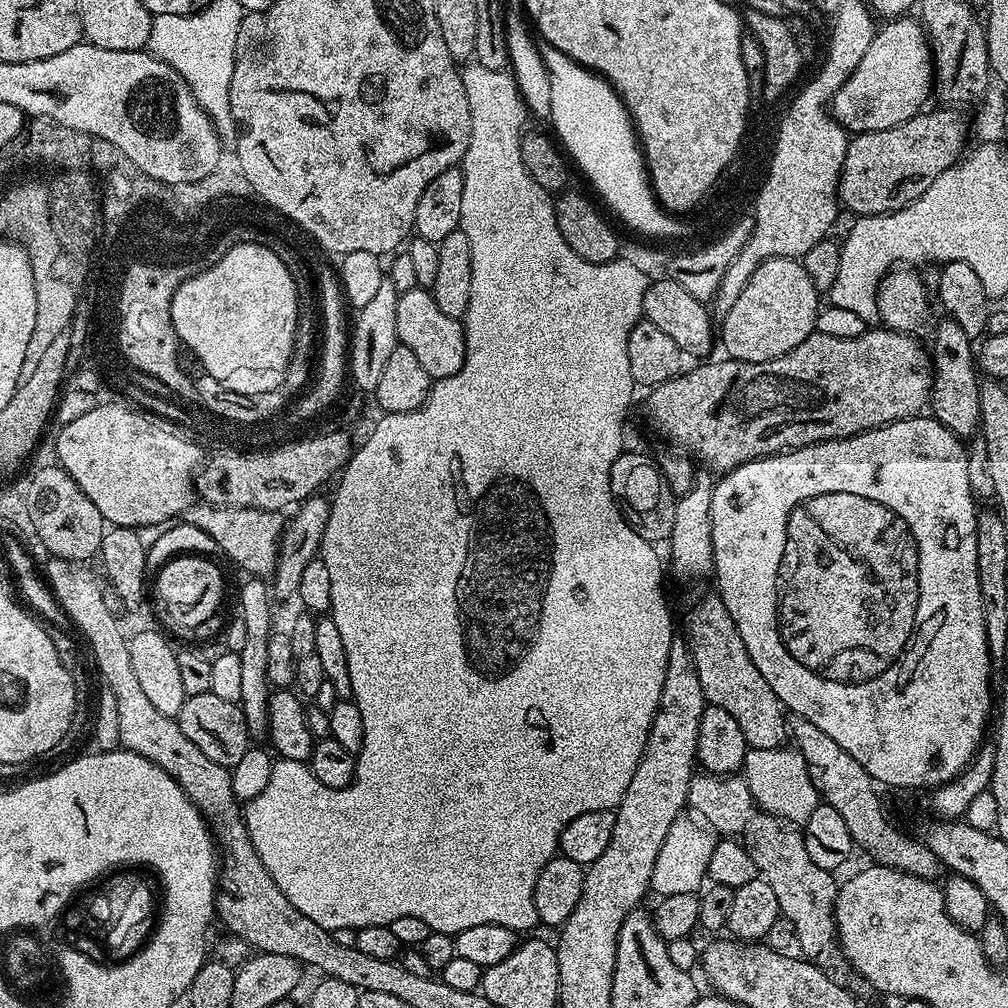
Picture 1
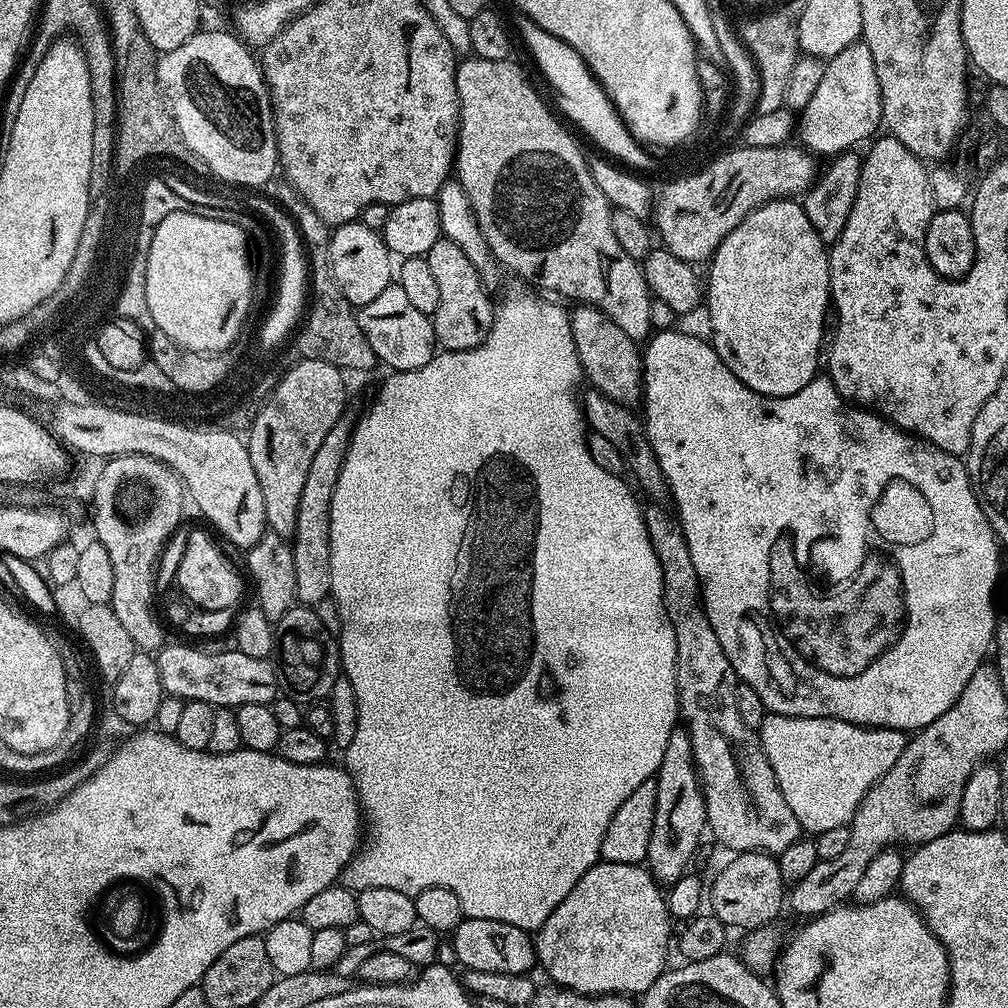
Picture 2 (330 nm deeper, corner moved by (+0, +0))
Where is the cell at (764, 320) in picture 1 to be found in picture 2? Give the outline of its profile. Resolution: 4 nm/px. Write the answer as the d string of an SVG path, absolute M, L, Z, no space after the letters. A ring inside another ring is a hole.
M785 198L758 206L726 234L707 268L706 308L708 304L708 320L712 323L710 343L736 377L763 396L798 394L802 386L815 380L816 367L822 364L820 343L824 340L824 315L830 312L832 287L826 245L818 238L814 226L810 226L803 203L796 198Z

